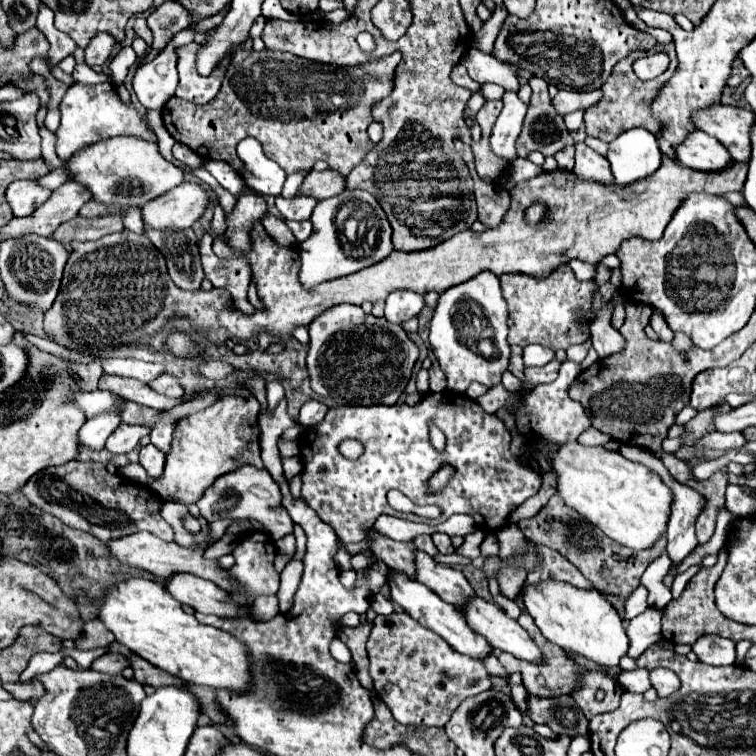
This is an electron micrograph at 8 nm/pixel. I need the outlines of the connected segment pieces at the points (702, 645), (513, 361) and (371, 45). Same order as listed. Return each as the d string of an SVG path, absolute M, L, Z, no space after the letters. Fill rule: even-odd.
M703 635L695 641L693 651L699 661L707 665L731 665L735 663L735 643L731 639L723 639L719 635Z
M511 345L511 359L509 359L509 371L523 379L523 359L521 359L521 347Z
M359 33L357 35L357 45L361 47L363 53L371 53L375 49L375 37L371 33Z

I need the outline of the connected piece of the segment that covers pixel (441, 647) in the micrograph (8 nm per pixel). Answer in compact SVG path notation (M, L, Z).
M409 613L377 615L367 641L369 675L377 697L391 709L401 725L443 727L459 701L491 689L487 671L479 659L455 651L437 633L421 627Z

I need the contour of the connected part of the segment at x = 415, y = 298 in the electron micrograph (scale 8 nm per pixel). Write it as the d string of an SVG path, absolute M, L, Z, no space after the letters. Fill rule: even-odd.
M395 291L385 301L385 319L403 325L405 321L417 317L421 309L423 309L423 297L419 293Z

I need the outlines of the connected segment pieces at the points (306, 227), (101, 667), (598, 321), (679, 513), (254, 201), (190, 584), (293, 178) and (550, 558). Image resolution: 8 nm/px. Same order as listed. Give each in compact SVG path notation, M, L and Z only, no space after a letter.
M285 221L285 223L287 223L287 227L293 231L293 235L295 235L295 239L297 239L299 243L307 241L309 235L311 235L311 231L313 231L311 221Z
M107 653L107 655L99 657L99 659L95 659L93 665L91 665L93 671L109 673L109 675L119 675L125 667L129 667L129 661L119 653Z
M599 285L593 293L593 309L595 309L595 319L591 321L591 343L597 355L609 357L623 349L623 335L611 325L613 311L615 311L615 301L609 299L605 301L603 295L599 293Z
M621 445L621 447L619 447L619 451L623 451L623 455L625 455L627 459L641 461L641 463L645 463L649 469L653 469L655 473L659 473L659 477L663 479L663 483L667 483L667 487L673 491L671 517L669 517L669 525L667 525L667 553L669 553L669 557L671 557L671 561L673 561L673 563L679 563L679 561L681 561L687 553L691 553L691 549L697 545L697 537L695 537L695 521L697 521L699 513L703 511L705 497L703 497L699 491L695 491L693 487L687 487L687 485L683 485L683 483L675 481L675 479L669 475L669 471L665 469L665 465L663 465L659 459L651 457L649 453L641 451L639 447Z
M245 189L233 207L231 213L225 213L227 229L223 231L223 237L227 239L227 245L235 251L247 253L251 249L251 227L255 223L261 223L263 217L267 217L267 201L263 195L253 193L251 189Z
M175 573L167 579L165 589L179 603L193 607L199 613L235 619L243 615L243 607L235 605L231 597L219 589L213 581L199 579L191 573Z
M304 171L289 175L285 181L281 195L284 197L295 196L306 175L307 173Z
M539 545L539 553L543 553L543 569L537 569L535 573L529 573L525 583L541 583L541 581L547 581L547 579L553 579L553 581L565 581L565 583L571 583L575 587L581 587L581 589L591 589L593 585L579 573L579 569L569 561L565 559L559 551L551 549L551 547L541 547Z

